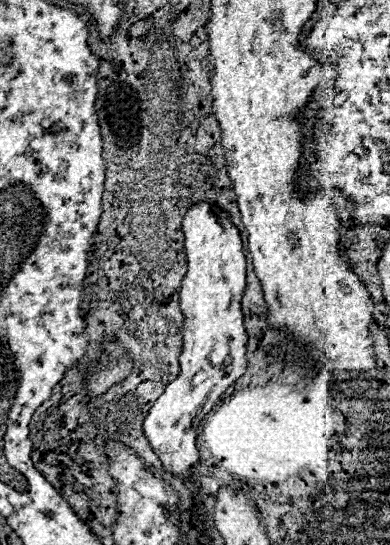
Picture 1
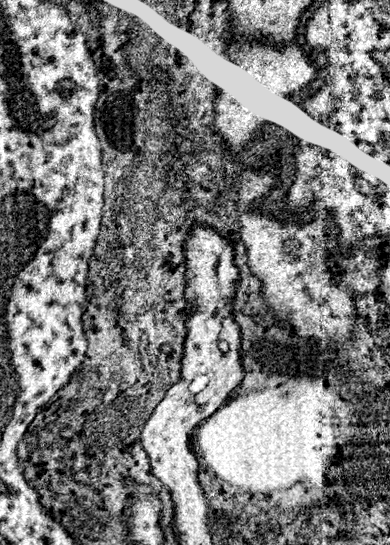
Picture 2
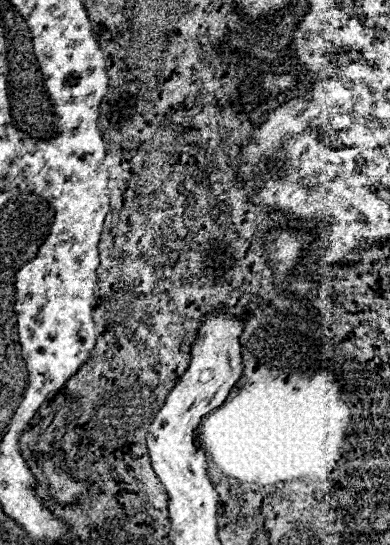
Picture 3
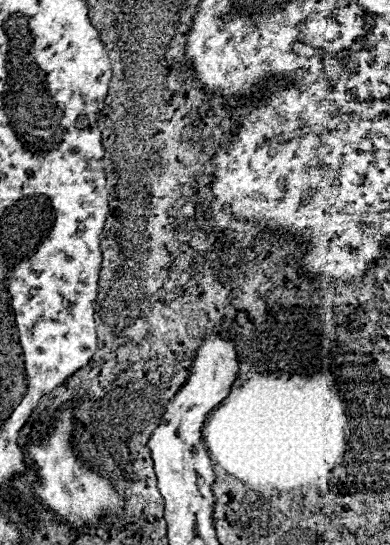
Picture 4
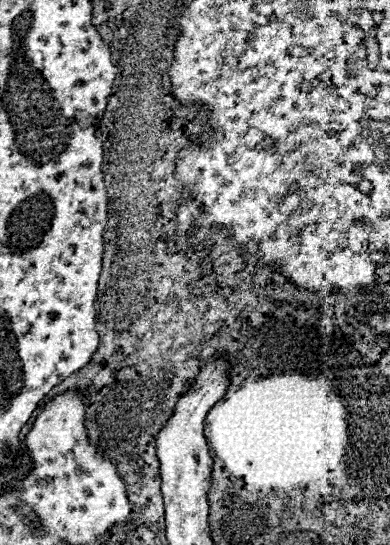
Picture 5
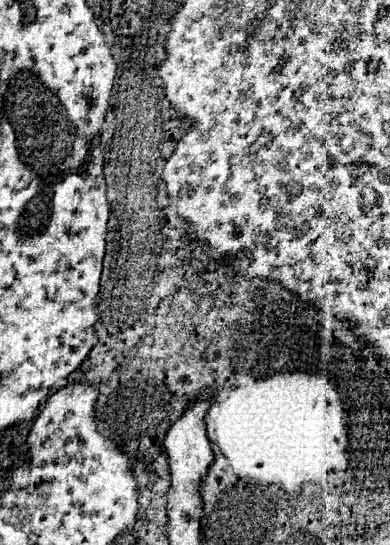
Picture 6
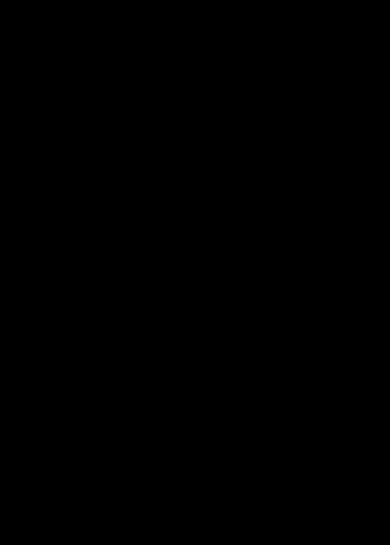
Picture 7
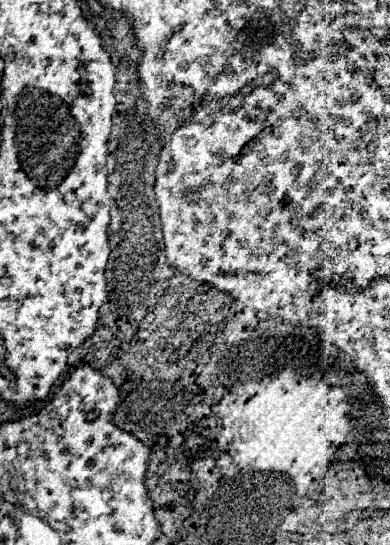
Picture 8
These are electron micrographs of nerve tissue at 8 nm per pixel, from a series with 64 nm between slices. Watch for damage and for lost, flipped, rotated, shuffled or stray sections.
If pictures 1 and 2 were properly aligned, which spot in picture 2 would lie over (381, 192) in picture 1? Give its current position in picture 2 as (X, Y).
(377, 198)

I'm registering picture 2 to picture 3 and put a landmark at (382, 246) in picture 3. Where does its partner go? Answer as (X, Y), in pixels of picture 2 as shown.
(378, 252)

